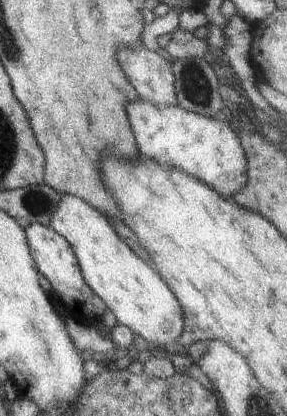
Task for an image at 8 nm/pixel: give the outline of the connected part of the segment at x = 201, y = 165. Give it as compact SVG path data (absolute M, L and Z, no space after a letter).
M145 101L129 103L127 115L139 151L145 157L191 175L227 200L233 201L233 194L247 185L248 167L244 147L236 129L229 122L224 122L220 117L202 116L178 106L158 108Z

